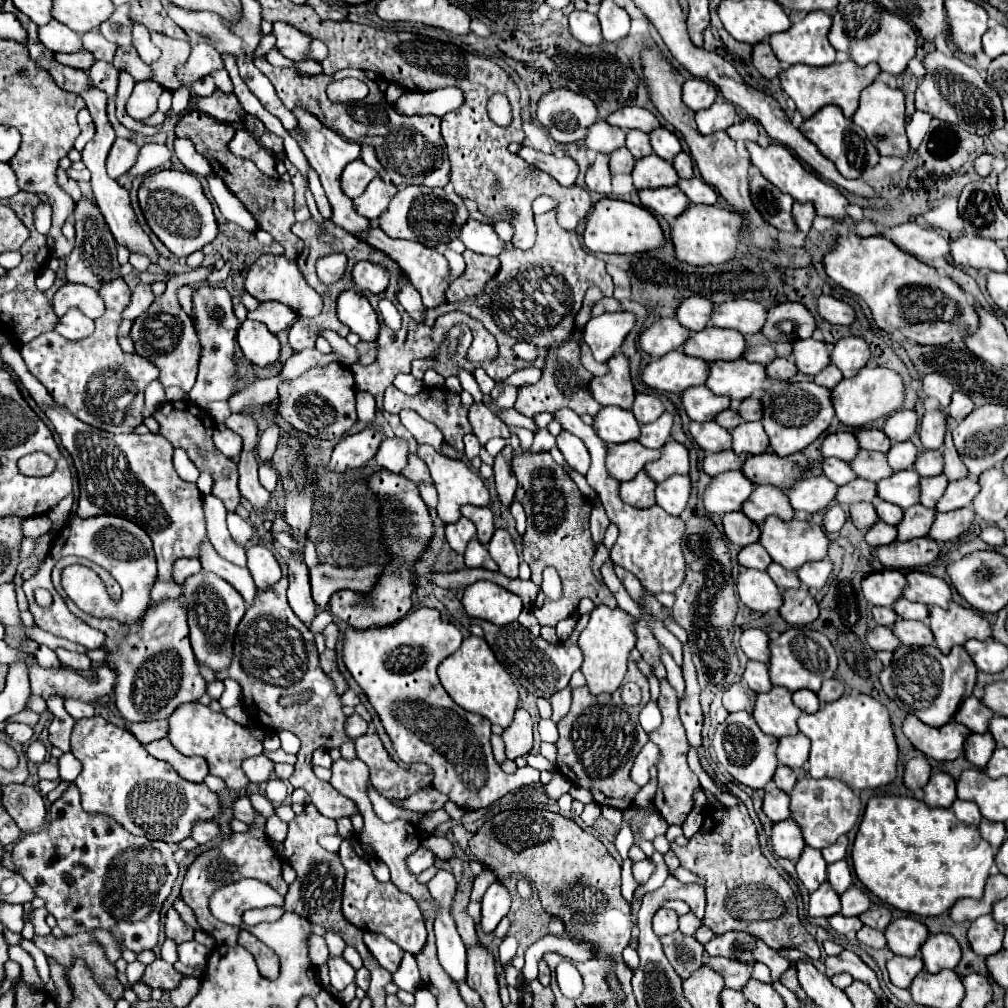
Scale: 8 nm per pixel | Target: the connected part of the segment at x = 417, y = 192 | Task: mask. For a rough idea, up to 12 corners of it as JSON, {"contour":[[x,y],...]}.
{"contour":[[408,185],[378,225],[390,237],[438,247],[468,209],[452,187]]}

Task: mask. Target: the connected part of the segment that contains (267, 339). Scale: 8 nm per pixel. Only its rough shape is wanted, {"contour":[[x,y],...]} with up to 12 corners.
{"contour":[[246,319],[238,329],[244,357],[270,367],[280,341],[264,323]]}

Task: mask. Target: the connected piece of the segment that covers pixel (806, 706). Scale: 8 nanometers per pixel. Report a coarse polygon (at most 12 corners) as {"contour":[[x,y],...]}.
{"contour":[[800,689],[792,695],[802,711],[816,713],[820,699],[814,691]]}

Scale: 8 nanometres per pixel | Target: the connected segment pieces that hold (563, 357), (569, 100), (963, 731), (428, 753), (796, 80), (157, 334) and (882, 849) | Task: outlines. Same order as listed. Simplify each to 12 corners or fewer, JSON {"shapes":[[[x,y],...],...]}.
{"shapes":[[[570,337],[546,357],[542,379],[520,387],[526,417],[560,407],[596,415],[592,373]],[[568,89],[546,93],[536,111],[558,143],[586,137],[596,105]],[[908,715],[902,729],[916,749],[938,761],[964,753],[968,727],[924,725]],[[436,609],[344,633],[342,657],[402,763],[468,811],[538,783],[504,773],[490,721],[436,669],[460,645]],[[870,63],[792,65],[782,89],[804,119],[826,105],[846,117],[880,75]],[[176,285],[134,319],[136,353],[190,391],[200,341]],[[872,797],[852,847],[884,903],[980,899],[994,849],[952,809]]]}

